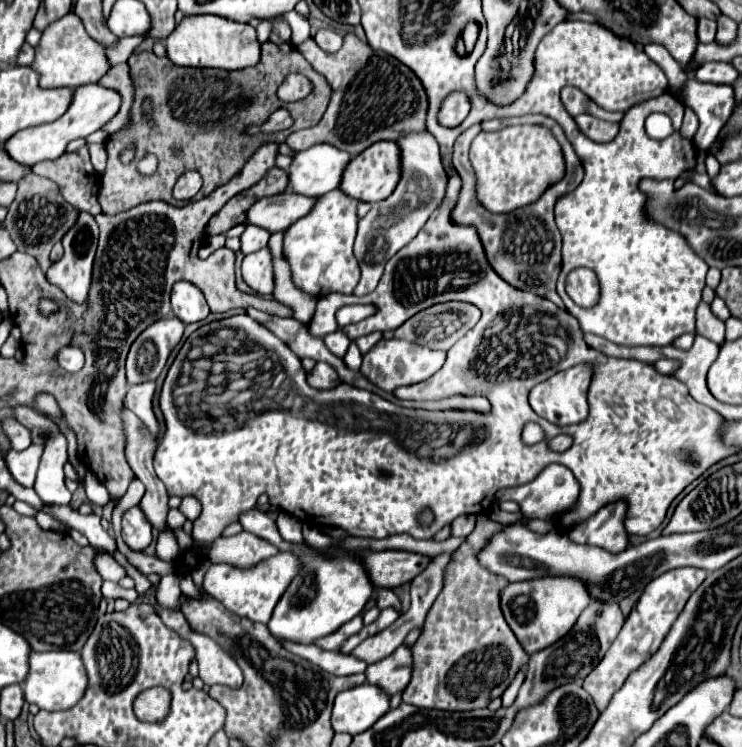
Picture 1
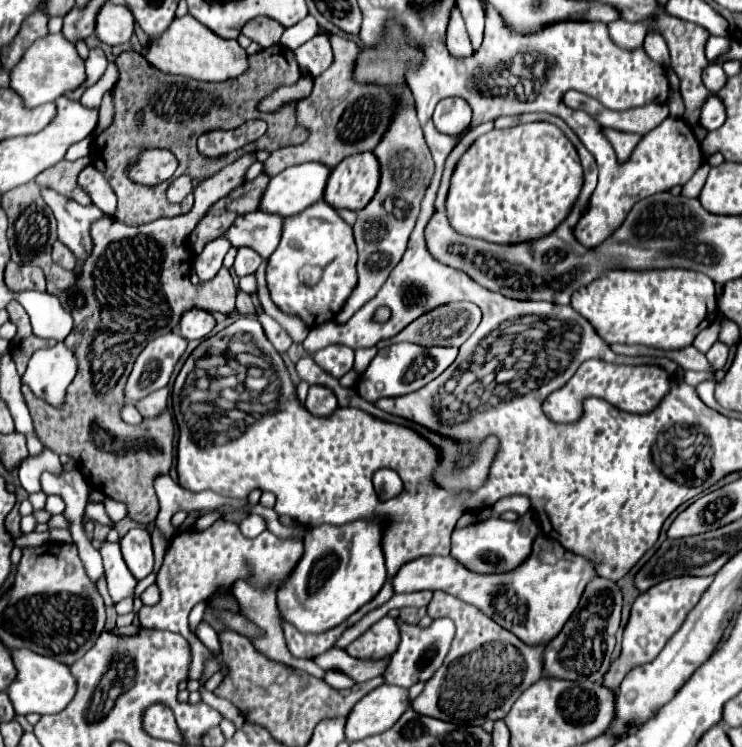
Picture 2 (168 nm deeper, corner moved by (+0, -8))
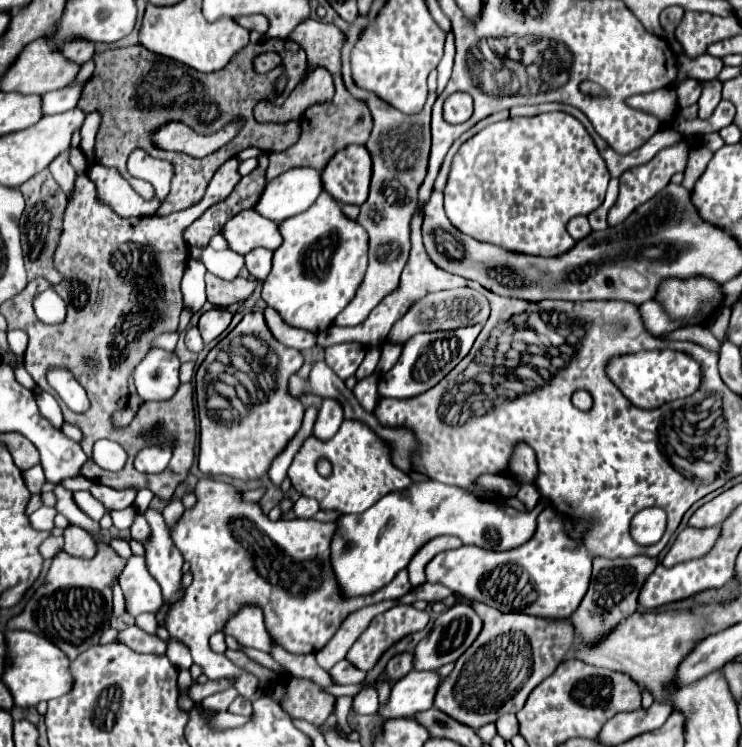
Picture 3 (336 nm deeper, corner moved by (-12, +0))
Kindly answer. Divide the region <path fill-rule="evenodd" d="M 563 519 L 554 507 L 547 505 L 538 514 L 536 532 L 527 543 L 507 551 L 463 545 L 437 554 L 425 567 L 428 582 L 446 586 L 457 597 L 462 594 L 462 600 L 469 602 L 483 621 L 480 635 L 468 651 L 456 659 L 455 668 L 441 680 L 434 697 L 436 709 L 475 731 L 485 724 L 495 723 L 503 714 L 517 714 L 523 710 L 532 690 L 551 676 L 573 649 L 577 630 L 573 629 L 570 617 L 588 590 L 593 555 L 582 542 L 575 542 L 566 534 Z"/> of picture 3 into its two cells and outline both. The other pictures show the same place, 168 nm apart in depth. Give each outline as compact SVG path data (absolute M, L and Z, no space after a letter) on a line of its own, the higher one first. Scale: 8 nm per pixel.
M547 505L538 514L536 532L527 543L507 551L463 545L441 552L425 567L426 579L446 586L457 597L462 594L466 602L482 602L500 612L569 618L588 590L593 555L582 542L575 542L566 534L563 519L554 507Z
M469 601L469 604L480 615L483 627L468 651L456 659L452 672L441 680L434 697L434 707L476 731L485 724L495 723L503 714L517 714L519 710L523 710L532 690L551 676L564 659L569 658L570 650L577 639L577 630L573 629L570 617L533 617L530 614L500 612L482 602Z

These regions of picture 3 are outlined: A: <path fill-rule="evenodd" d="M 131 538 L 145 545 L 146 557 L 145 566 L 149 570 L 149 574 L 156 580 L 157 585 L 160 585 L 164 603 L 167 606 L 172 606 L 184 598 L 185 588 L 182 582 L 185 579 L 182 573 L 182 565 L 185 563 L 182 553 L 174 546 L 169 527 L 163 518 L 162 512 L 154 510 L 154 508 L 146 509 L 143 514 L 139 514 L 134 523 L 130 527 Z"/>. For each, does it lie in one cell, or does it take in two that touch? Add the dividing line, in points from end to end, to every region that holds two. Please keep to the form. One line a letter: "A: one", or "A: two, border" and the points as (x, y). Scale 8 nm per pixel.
A: two, border (143, 514), (142, 516), (149, 529), (145, 544)

